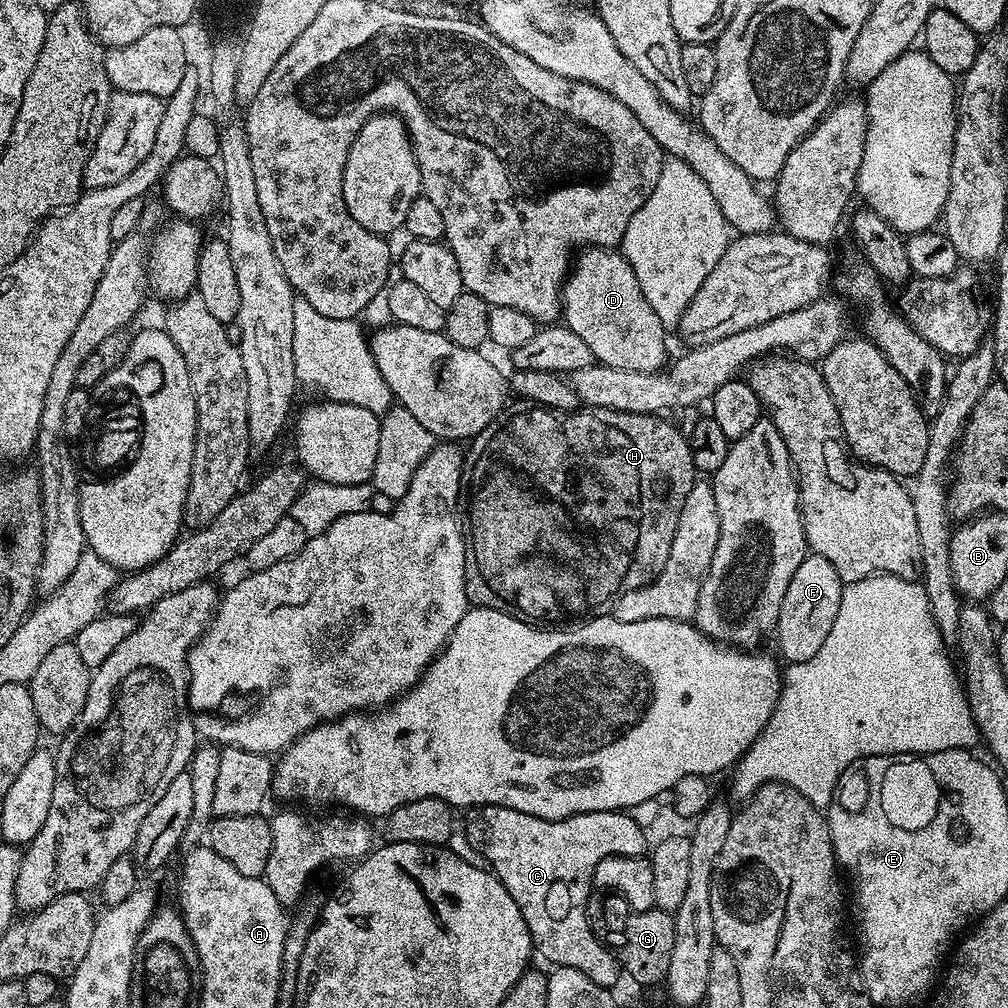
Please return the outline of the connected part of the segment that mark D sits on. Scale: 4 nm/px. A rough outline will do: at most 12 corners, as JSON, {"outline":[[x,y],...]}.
{"outline":[[588,246],[562,320],[608,368],[669,359],[623,251]]}

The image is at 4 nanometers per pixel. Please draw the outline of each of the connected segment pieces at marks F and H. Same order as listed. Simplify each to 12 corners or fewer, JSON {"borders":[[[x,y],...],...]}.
{"borders":[[[821,556],[790,578],[774,629],[788,664],[818,654],[844,584]],[[505,410],[462,456],[466,594],[533,626],[662,574],[663,415]]]}

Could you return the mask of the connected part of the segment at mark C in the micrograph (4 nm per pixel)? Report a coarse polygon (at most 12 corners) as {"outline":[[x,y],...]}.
{"outline":[[482,804],[464,836],[518,902],[533,949],[603,988],[598,862],[644,856],[624,810],[547,820]]}

